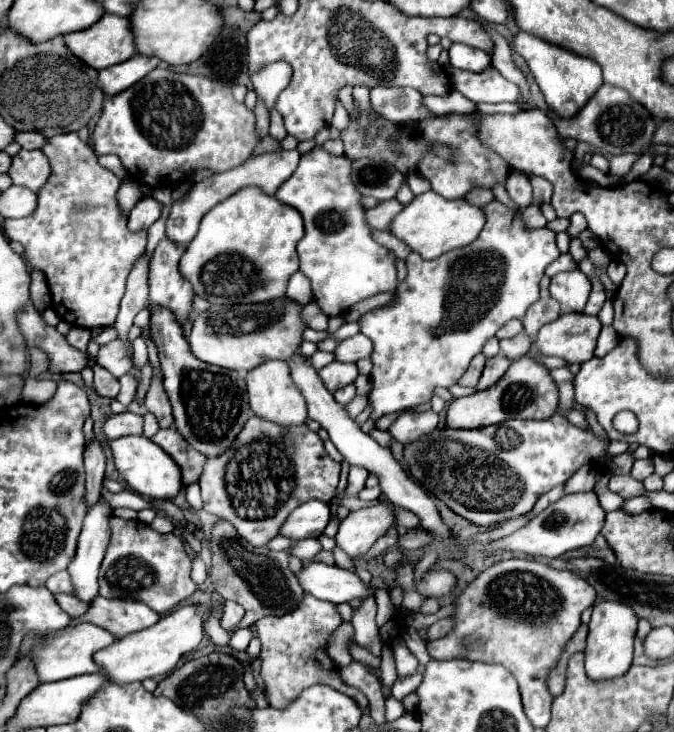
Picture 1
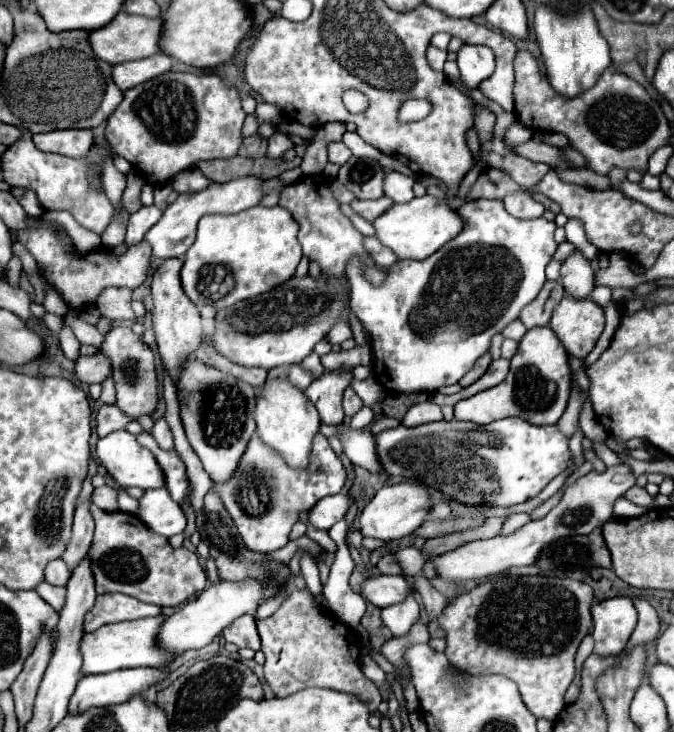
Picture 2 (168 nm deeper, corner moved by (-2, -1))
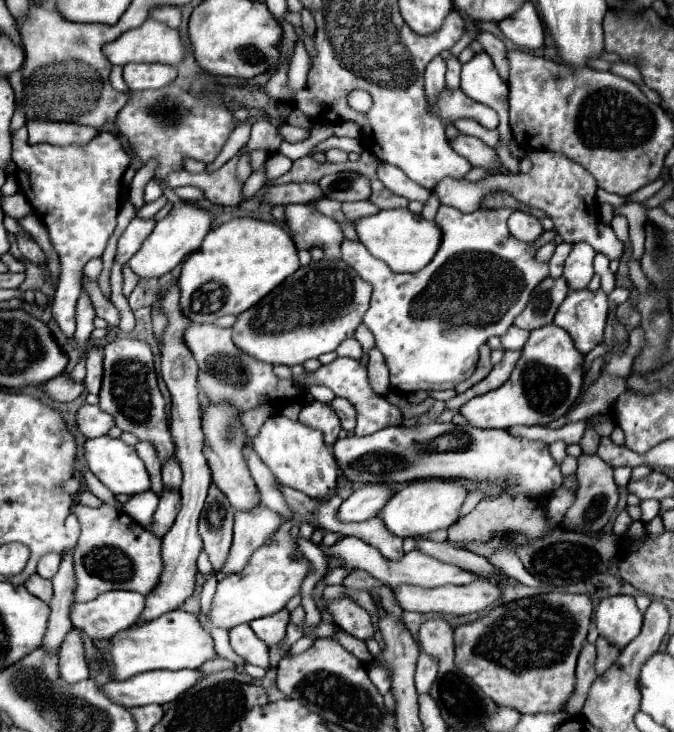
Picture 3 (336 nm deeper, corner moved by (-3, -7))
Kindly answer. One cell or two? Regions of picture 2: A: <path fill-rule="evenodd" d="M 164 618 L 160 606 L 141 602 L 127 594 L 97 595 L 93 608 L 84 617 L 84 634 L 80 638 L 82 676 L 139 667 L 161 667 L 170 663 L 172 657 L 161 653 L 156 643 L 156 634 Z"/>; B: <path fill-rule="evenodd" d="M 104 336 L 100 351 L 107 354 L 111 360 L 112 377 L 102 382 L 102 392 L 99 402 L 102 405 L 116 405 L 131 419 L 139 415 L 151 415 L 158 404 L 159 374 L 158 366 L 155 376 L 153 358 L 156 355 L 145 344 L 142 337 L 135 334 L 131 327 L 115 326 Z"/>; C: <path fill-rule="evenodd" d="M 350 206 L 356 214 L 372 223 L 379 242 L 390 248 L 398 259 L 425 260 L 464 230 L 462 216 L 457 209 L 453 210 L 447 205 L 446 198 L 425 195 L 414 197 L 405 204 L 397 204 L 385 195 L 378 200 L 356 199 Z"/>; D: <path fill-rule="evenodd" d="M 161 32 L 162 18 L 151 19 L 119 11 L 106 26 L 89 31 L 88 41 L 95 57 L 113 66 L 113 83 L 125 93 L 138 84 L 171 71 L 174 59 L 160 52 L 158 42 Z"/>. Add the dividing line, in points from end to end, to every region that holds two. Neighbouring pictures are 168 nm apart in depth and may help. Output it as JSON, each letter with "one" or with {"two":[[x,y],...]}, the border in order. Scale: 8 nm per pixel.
{"A":{"two":[[161,612],[157,616],[104,623],[97,629],[84,632]]},"B":{"two":[[112,377],[115,391],[116,404]]},"C":{"two":[[395,204],[383,213],[372,223]]},"D":{"two":[[159,51],[141,59],[123,61],[113,66]]}}

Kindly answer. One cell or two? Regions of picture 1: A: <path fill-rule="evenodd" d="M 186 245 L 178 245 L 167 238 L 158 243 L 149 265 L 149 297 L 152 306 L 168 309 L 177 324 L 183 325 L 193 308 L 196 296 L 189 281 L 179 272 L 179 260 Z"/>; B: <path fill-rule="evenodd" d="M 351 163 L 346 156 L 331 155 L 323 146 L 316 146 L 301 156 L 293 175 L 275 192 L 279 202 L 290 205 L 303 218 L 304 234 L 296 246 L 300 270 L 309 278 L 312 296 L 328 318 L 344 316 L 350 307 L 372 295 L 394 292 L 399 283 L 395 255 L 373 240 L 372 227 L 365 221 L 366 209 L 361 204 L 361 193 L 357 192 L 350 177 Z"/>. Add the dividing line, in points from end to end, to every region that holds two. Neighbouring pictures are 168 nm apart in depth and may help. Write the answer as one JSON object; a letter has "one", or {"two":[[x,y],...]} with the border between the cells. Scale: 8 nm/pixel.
{"A":"one","B":"one"}

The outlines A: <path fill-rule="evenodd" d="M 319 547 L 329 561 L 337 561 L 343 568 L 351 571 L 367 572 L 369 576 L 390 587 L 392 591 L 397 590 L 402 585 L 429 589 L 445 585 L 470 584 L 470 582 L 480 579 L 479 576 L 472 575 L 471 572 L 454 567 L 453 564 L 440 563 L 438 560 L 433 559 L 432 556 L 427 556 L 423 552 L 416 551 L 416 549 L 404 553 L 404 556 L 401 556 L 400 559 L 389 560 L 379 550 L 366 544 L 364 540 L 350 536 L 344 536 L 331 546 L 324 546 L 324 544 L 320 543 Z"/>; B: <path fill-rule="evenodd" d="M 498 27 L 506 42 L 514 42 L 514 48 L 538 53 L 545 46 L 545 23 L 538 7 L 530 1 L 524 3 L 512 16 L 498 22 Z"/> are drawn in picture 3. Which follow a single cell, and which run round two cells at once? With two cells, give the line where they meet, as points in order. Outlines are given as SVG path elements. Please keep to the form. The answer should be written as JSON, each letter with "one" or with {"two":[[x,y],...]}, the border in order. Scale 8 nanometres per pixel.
{"A":"one","B":"one"}

